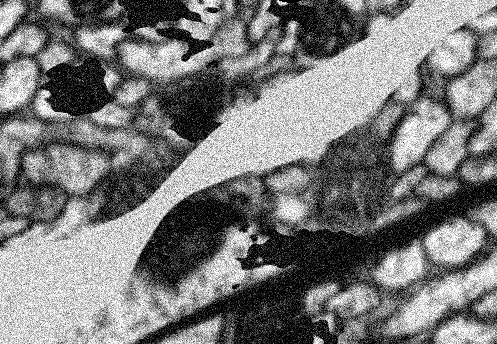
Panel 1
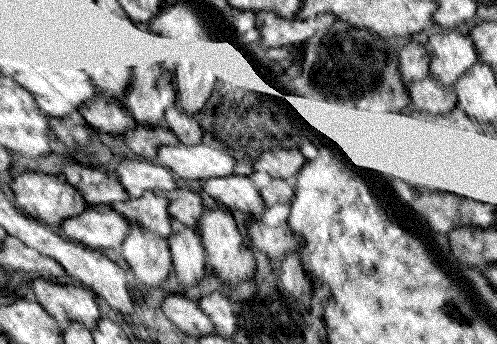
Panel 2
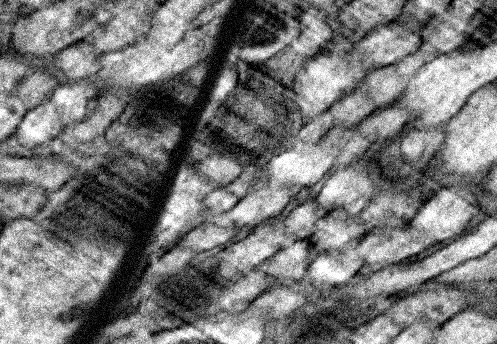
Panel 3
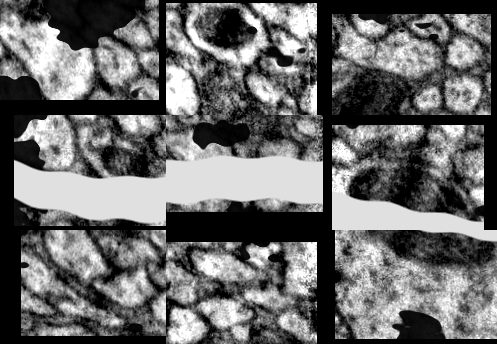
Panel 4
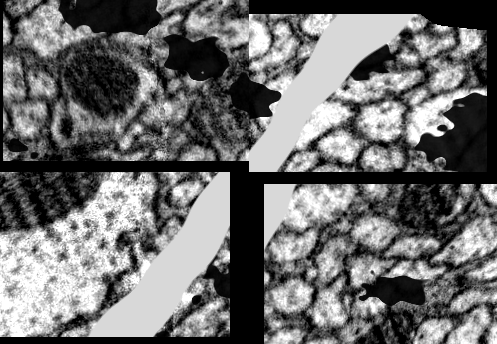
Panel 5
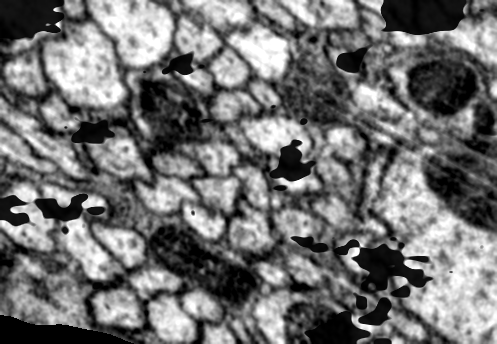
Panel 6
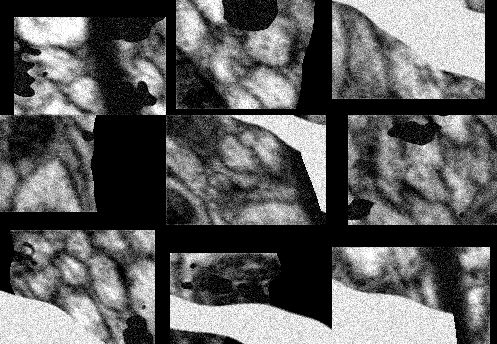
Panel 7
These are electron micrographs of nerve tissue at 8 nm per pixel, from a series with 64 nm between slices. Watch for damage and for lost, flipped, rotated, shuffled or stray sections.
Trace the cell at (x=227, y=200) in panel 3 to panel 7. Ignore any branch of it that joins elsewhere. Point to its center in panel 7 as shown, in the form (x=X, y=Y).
(x=270, y=152)

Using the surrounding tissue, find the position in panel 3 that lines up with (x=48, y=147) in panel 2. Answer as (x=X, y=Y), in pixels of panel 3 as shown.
(x=451, y=155)

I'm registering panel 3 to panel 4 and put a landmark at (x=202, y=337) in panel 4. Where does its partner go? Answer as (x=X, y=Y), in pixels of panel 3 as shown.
(x=265, y=277)

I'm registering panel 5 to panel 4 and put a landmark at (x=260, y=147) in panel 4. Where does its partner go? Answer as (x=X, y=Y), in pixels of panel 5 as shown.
(x=222, y=148)

